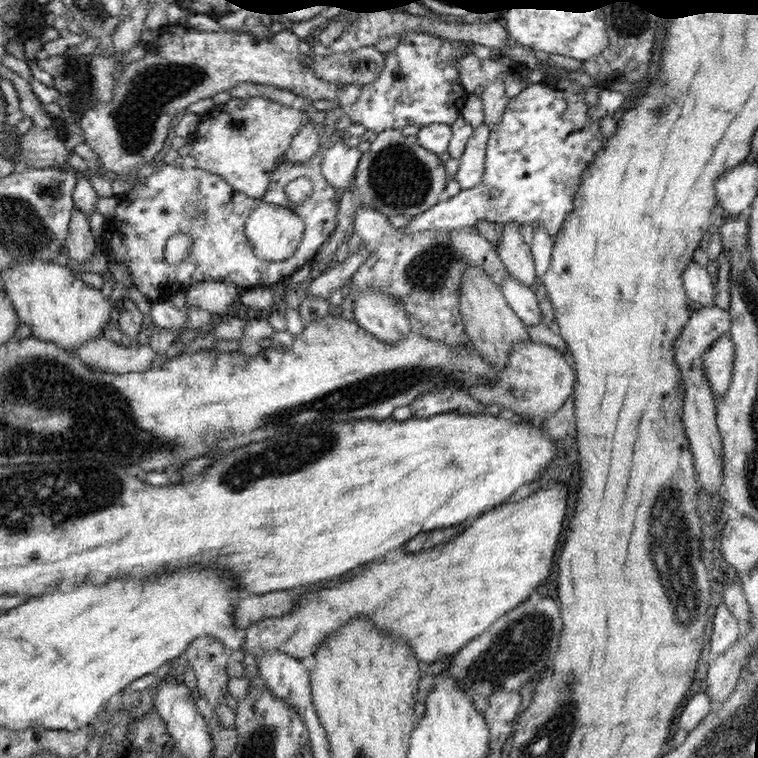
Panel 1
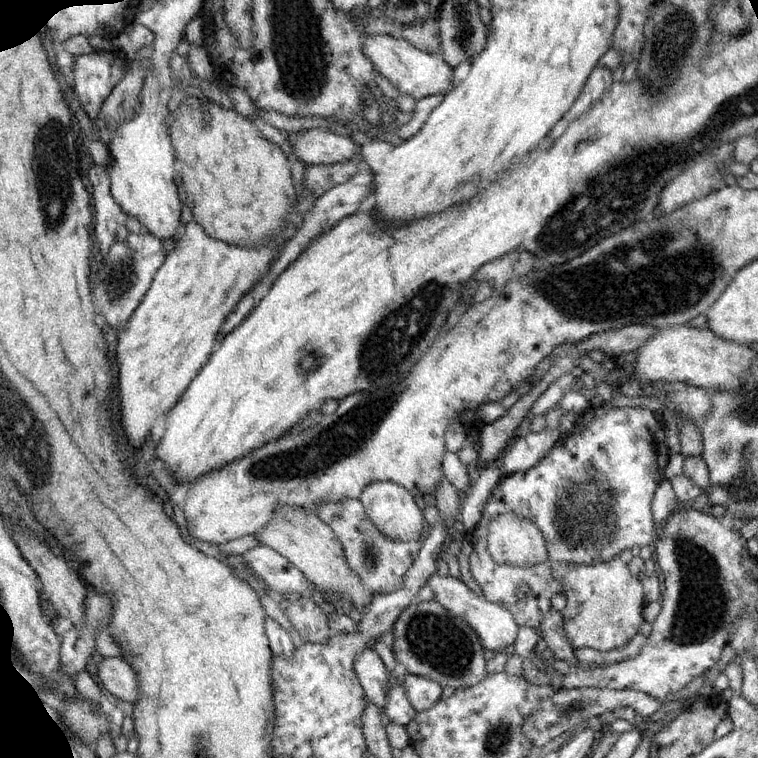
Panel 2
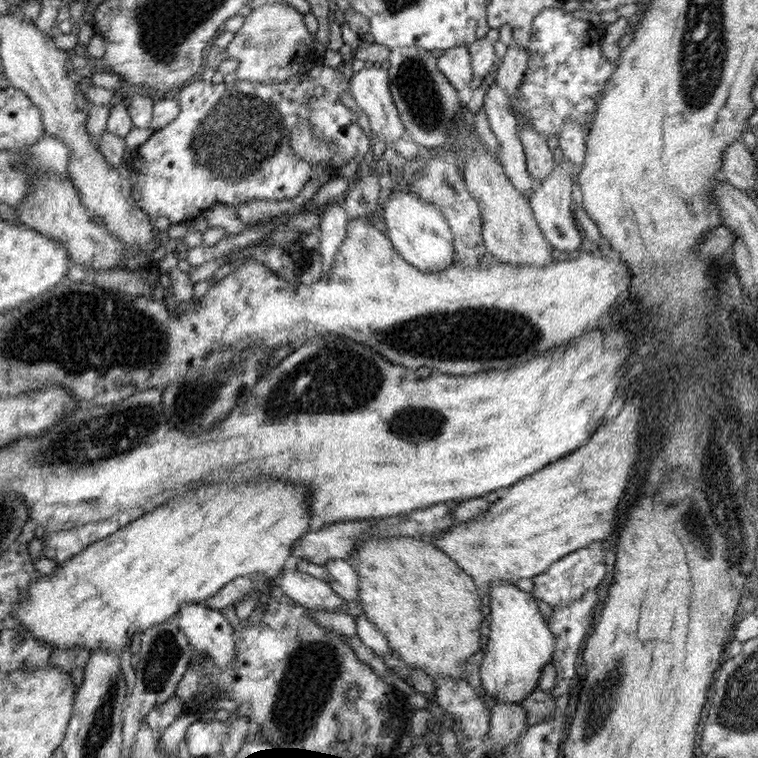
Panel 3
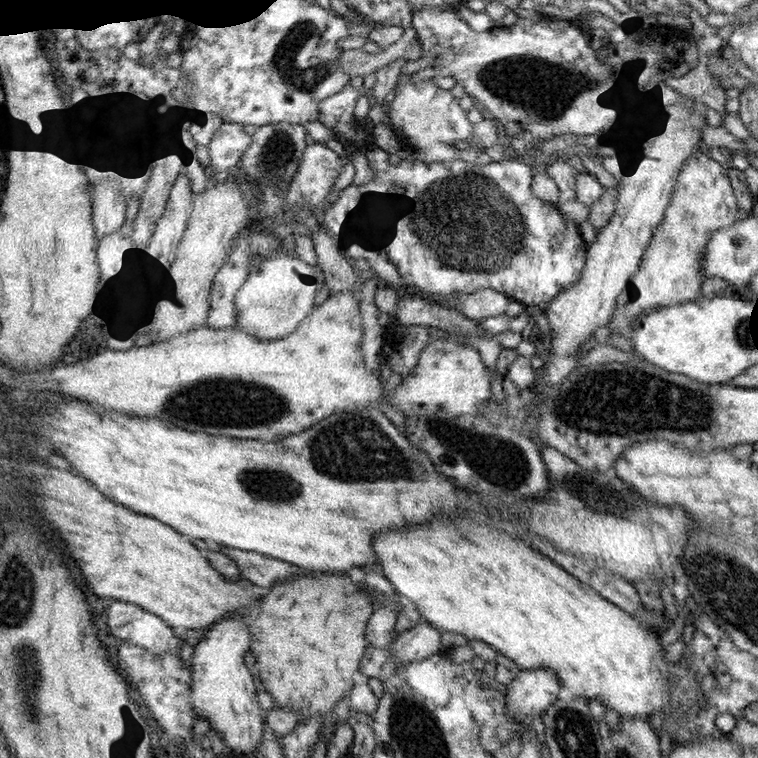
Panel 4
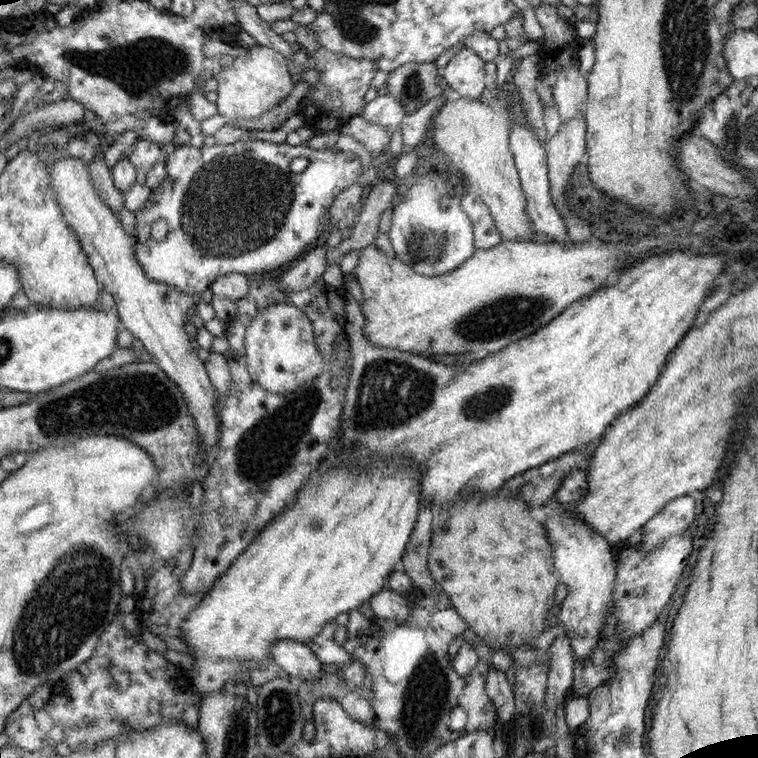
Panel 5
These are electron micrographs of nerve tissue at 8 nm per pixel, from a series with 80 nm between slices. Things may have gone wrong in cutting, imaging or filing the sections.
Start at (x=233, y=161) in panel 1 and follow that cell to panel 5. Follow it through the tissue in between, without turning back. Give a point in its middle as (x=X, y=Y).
(x=258, y=82)

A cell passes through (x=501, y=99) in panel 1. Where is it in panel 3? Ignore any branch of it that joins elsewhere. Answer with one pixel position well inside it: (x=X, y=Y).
(x=514, y=66)

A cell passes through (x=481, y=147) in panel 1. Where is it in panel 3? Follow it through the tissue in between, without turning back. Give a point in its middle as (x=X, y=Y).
(x=503, y=122)

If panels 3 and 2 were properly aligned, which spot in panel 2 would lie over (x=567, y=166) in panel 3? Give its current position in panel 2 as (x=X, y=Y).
(x=285, y=627)

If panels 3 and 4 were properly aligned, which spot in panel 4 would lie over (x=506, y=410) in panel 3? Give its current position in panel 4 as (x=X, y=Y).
(x=185, y=465)

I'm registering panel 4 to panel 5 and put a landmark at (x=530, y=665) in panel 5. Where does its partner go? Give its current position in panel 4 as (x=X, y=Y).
(x=300, y=722)

